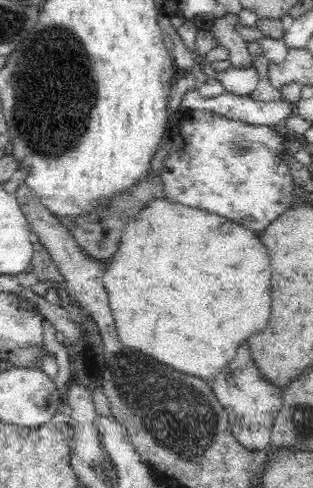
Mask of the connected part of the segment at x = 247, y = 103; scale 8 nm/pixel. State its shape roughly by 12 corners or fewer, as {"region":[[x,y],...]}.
{"region":[[196,85],[184,92],[186,111],[212,111],[246,125],[273,127],[283,123],[290,101],[256,102],[248,94],[226,90],[204,98]]}

